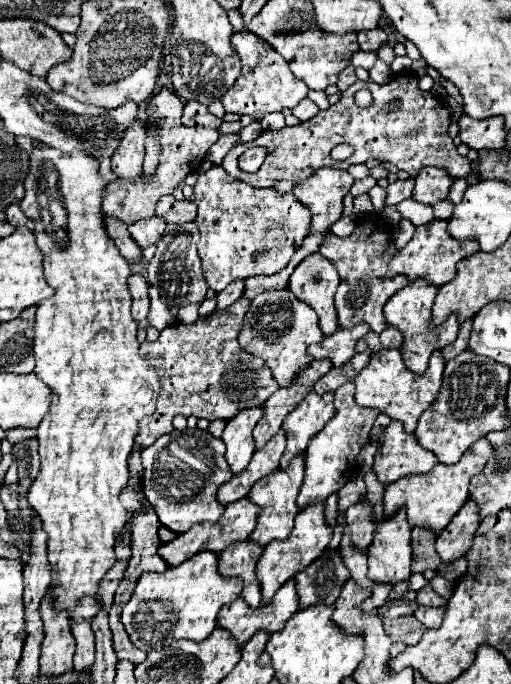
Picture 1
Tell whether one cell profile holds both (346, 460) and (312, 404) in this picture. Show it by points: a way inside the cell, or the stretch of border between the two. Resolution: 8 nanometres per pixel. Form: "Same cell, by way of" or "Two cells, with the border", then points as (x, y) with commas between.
Two cells, with the border (304, 453), (307, 450), (309, 441), (321, 429), (325, 428), (325, 425), (328, 424), (331, 417), (336, 413), (334, 392)

